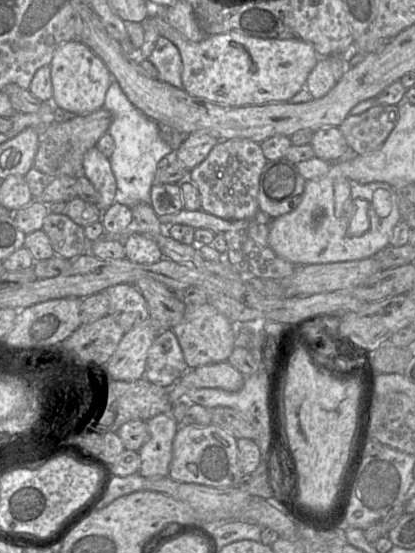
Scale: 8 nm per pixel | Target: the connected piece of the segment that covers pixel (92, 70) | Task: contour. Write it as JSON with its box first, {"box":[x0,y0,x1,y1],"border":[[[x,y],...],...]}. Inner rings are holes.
{"box":[49,39,113,116],"border":[[[77,39],[60,44],[55,49],[49,66],[54,107],[77,116],[88,115],[103,107],[113,78],[103,61],[86,44]]]}

